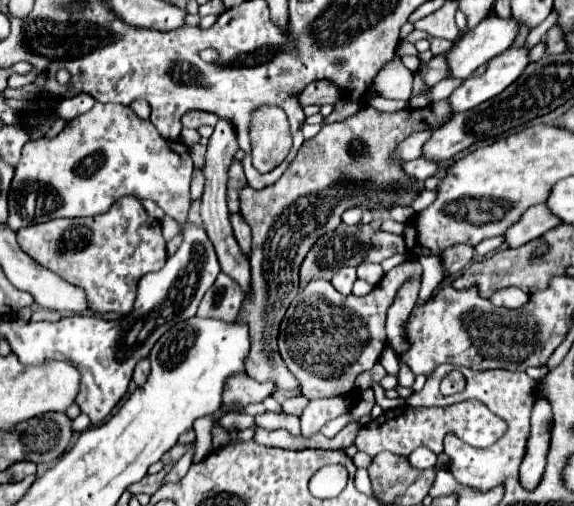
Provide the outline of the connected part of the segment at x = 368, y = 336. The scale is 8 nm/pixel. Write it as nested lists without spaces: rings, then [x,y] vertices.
[[[404,261],[390,269],[366,297],[340,295],[330,281],[312,281],[290,303],[278,337],[282,359],[294,377],[302,383],[302,395],[308,399],[346,395],[354,389],[358,373],[378,363],[386,339],[386,311],[394,303],[398,289],[412,277],[422,277],[418,261]]]

